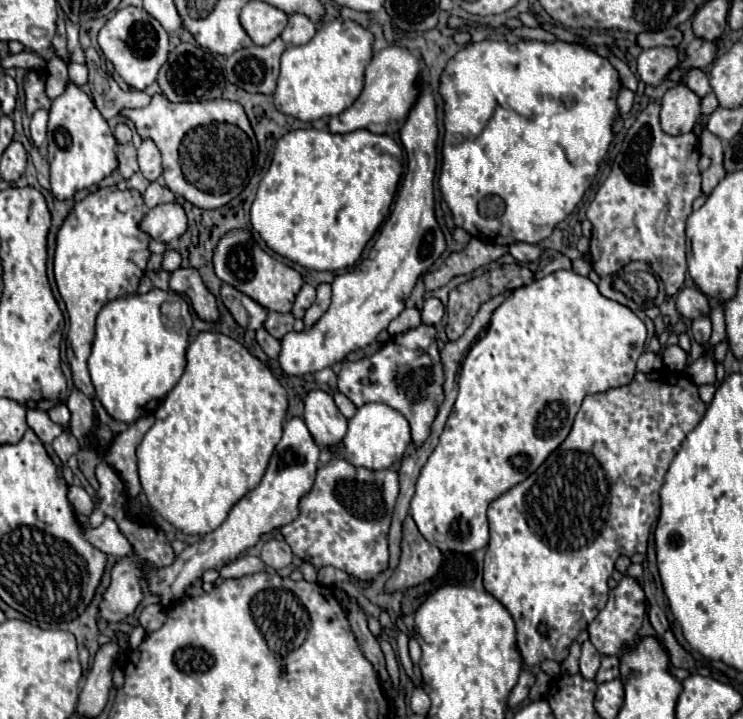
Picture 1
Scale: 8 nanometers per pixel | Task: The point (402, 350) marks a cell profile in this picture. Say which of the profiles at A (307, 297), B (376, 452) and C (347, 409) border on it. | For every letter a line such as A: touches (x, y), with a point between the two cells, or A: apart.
A: apart
B: touches (395, 410)
C: touches (347, 398)

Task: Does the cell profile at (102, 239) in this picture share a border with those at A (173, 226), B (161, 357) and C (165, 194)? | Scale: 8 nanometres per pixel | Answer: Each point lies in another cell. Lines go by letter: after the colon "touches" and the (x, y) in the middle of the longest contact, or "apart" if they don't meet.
A: touches (141, 229)
B: touches (94, 336)
C: touches (143, 202)

